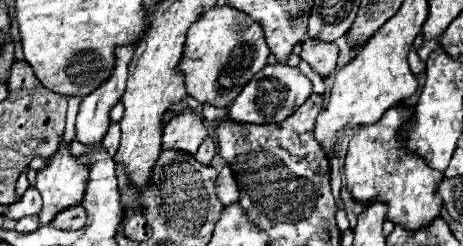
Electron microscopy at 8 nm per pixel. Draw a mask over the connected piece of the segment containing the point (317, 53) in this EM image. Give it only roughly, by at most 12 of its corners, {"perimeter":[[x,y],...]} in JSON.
{"perimeter":[[308,38],[300,58],[316,74],[336,68],[338,46]]}

